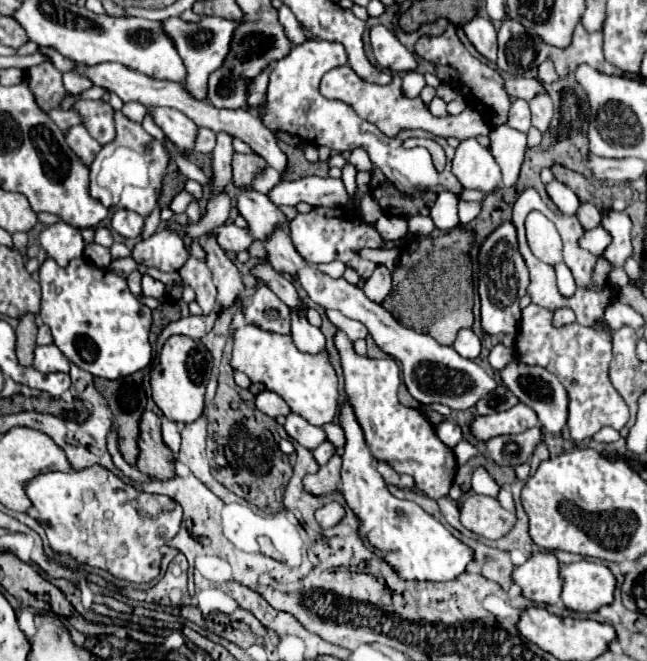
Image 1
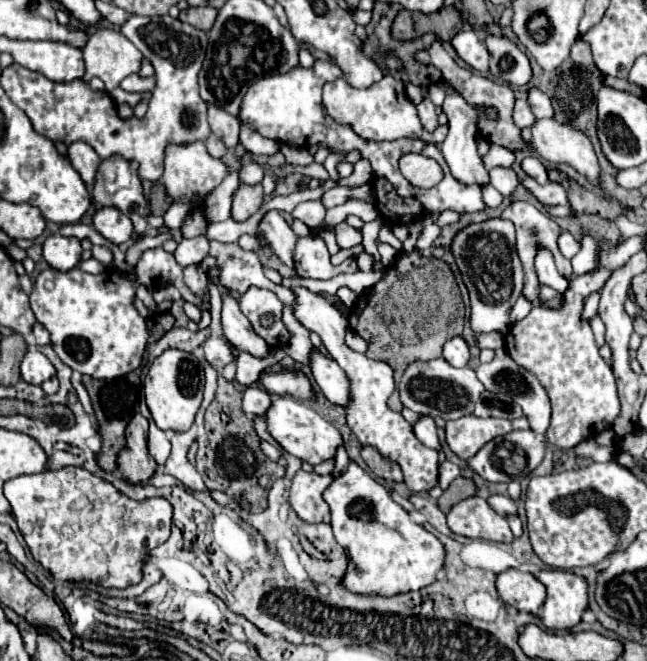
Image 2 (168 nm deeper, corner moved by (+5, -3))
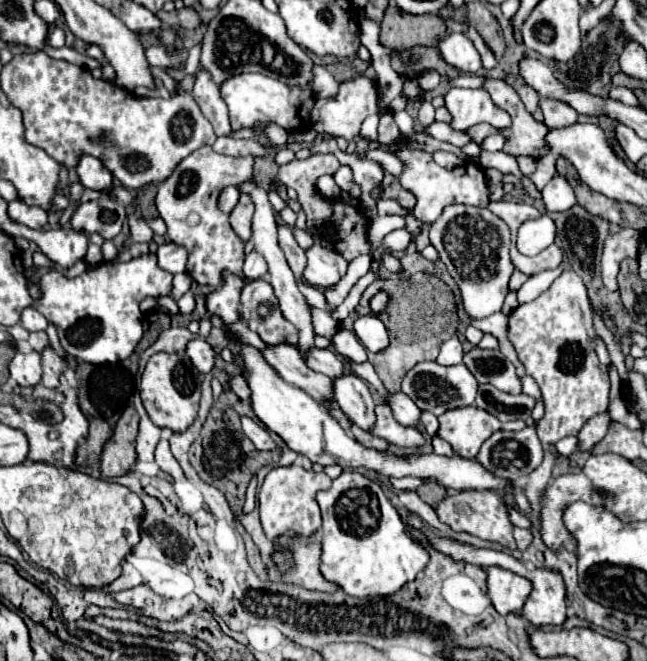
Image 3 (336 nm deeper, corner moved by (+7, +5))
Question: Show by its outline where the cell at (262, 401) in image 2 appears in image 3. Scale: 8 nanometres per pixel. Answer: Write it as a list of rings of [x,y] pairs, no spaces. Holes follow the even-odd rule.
[[[242,375],[230,377],[228,385],[230,385],[230,389],[238,395],[238,399],[242,399],[242,401],[248,401],[248,399],[250,399],[250,389],[248,389],[248,385],[246,385],[246,381],[244,381]]]

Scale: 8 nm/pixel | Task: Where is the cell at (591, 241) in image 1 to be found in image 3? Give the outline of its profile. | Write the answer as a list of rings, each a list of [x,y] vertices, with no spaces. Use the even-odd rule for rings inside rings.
[[[542,215],[538,219],[530,219],[520,225],[516,247],[522,255],[538,255],[548,245],[554,243],[554,237],[556,225],[552,225],[552,219],[548,215]]]

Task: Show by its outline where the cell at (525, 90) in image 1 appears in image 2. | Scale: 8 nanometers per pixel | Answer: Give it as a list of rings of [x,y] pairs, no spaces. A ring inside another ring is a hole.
[[[532,87],[528,91],[528,105],[530,105],[530,109],[532,109],[532,113],[534,113],[536,119],[540,119],[540,117],[552,117],[554,115],[554,109],[552,109],[552,103],[550,103],[548,95],[542,93],[536,87]]]

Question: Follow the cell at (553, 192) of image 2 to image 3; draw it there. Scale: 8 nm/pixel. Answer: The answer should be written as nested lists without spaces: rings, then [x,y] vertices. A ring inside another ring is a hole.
[[[556,175],[542,189],[542,203],[546,211],[568,211],[576,205],[576,195],[570,183],[562,175]]]

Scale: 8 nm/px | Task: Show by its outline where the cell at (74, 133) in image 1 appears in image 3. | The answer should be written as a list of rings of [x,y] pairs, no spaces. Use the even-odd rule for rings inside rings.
[[[84,155],[76,167],[76,173],[80,177],[80,183],[86,189],[94,189],[94,191],[110,191],[112,189],[112,173],[108,173],[108,169],[104,169],[104,165],[100,161],[96,161],[96,157],[88,157]]]

